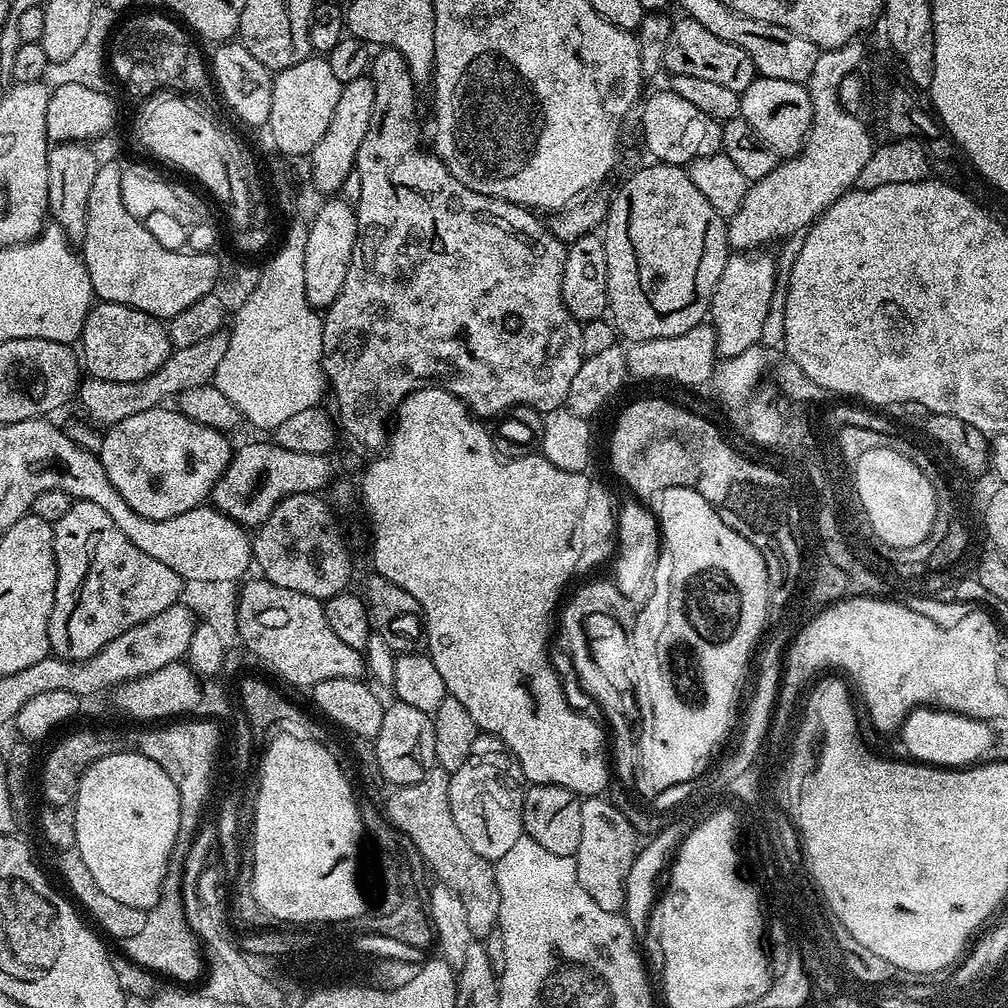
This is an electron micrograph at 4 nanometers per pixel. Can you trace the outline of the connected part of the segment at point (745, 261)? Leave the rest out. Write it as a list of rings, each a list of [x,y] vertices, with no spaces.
[[[755,250],[729,255],[719,282],[714,288],[714,294],[711,295],[708,316],[716,334],[717,353],[723,359],[735,358],[763,339],[761,336],[776,288],[774,262],[764,253],[766,252]]]

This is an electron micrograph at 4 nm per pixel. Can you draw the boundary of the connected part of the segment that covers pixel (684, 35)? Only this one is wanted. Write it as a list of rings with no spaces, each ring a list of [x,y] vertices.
[[[689,16],[673,19],[662,64],[669,68],[671,75],[691,74],[693,78],[707,78],[710,82],[719,82],[721,86],[738,93],[744,92],[758,75],[746,50],[734,46],[734,42],[722,42],[722,38],[710,34],[702,22],[694,22],[694,18]]]

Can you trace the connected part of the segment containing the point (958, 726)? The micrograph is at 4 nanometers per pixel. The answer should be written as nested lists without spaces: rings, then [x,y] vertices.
[[[930,706],[913,709],[900,727],[902,744],[911,759],[935,767],[965,767],[982,759],[994,744],[993,728],[987,721]]]

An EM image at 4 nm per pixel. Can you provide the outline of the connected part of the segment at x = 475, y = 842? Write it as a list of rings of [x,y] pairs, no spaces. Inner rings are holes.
[[[507,751],[484,752],[473,755],[457,772],[449,775],[450,814],[458,822],[458,830],[466,837],[466,842],[482,854],[482,858],[493,862],[502,858],[514,842],[524,836],[522,822],[522,802],[526,791],[524,771],[515,756]]]

